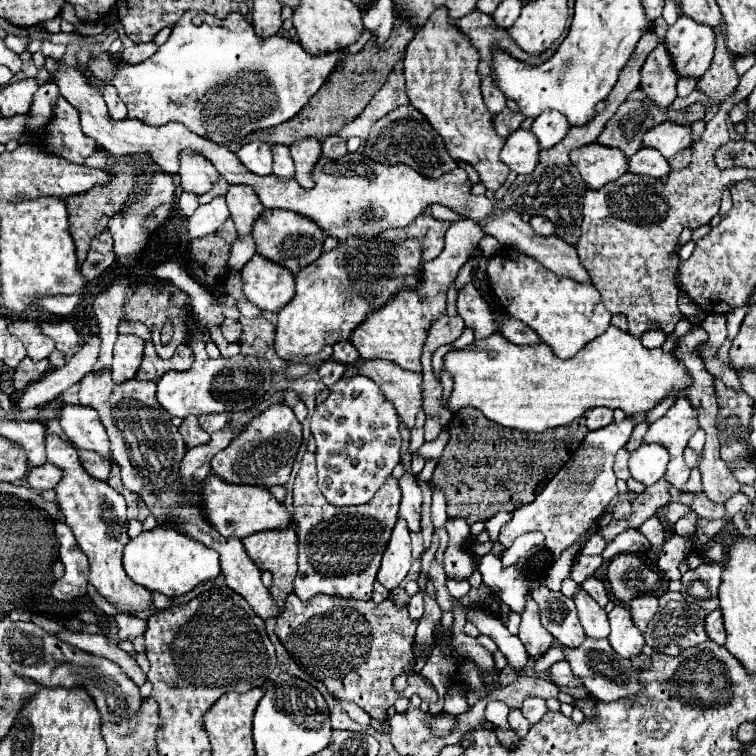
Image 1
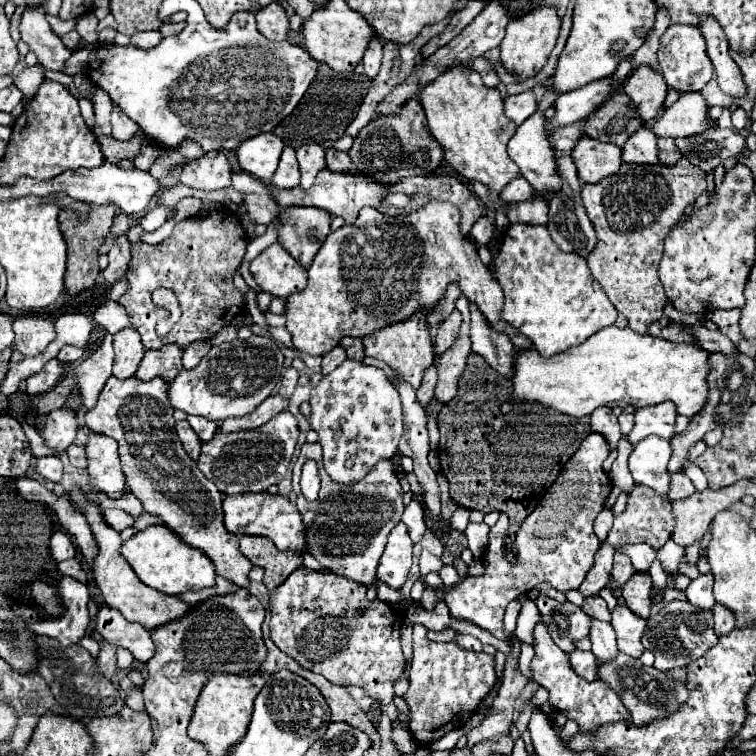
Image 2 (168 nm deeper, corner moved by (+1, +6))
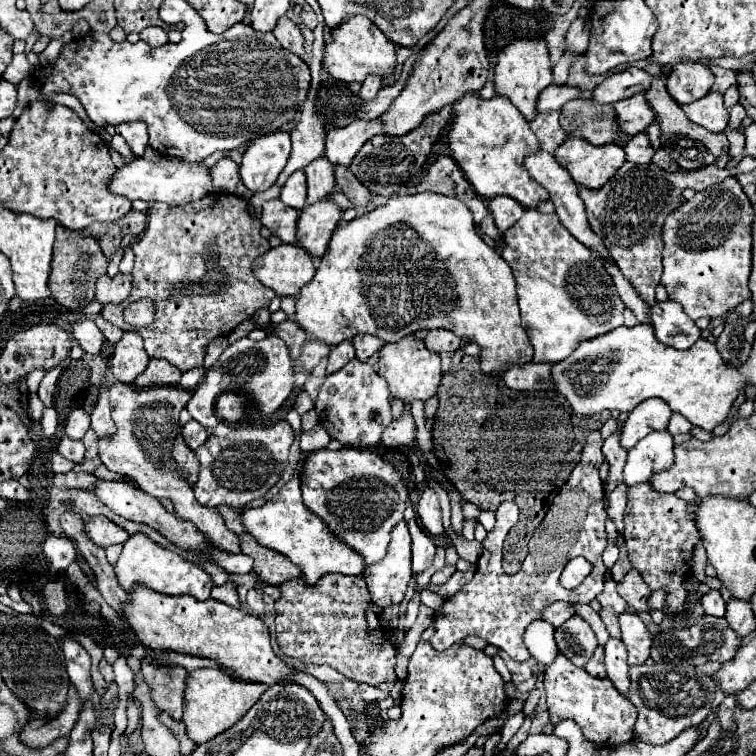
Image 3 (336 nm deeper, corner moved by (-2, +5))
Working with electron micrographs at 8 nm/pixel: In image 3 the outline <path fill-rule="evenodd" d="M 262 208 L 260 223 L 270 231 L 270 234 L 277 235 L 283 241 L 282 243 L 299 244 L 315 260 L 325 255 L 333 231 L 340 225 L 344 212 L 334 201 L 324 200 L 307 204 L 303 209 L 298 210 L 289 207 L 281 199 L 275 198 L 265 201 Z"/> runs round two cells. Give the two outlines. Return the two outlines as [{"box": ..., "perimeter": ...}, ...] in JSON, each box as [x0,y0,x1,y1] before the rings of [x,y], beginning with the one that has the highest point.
[{"box":[260,198,300,244],"perimeter":[[[275,198],[263,203],[260,223],[277,235],[282,243],[296,244],[296,224],[300,212],[289,207],[281,199]]]},{"box":[296,200,344,260],"perimeter":[[[320,200],[299,210],[296,224],[296,244],[319,260],[325,255],[335,228],[340,225],[344,210],[334,201]]]}]

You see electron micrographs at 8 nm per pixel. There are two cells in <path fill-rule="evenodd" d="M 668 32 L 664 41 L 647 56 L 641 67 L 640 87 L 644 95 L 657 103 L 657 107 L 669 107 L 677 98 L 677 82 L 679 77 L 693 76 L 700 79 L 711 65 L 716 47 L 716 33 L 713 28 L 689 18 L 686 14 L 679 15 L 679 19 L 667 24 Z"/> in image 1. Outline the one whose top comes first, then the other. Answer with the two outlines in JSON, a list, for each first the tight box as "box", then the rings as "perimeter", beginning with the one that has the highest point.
[{"box":[663,14,716,79],"perimeter":[[[686,14],[667,24],[668,32],[663,43],[670,52],[674,71],[678,76],[693,76],[700,79],[711,65],[716,47],[713,28],[689,18]]]},{"box":[640,42,678,107],"perimeter":[[[660,42],[647,56],[641,67],[640,87],[644,95],[657,103],[657,107],[669,107],[677,98],[678,72],[666,45]]]}]

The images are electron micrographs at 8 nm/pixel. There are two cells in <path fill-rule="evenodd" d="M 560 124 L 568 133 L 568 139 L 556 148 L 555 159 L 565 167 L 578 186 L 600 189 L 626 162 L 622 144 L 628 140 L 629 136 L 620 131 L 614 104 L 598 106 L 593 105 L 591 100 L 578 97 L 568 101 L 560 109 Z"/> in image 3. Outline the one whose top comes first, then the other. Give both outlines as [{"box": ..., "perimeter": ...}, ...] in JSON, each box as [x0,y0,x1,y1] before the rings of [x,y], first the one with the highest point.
[{"box":[560,97,629,146],"perimeter":[[[578,97],[560,109],[560,124],[568,136],[577,136],[595,146],[624,144],[629,138],[620,131],[614,104],[598,106]]]},{"box":[554,136,626,189],"perimeter":[[[568,136],[554,154],[575,184],[589,189],[603,187],[626,162],[622,144],[606,143],[595,146],[577,136]]]}]

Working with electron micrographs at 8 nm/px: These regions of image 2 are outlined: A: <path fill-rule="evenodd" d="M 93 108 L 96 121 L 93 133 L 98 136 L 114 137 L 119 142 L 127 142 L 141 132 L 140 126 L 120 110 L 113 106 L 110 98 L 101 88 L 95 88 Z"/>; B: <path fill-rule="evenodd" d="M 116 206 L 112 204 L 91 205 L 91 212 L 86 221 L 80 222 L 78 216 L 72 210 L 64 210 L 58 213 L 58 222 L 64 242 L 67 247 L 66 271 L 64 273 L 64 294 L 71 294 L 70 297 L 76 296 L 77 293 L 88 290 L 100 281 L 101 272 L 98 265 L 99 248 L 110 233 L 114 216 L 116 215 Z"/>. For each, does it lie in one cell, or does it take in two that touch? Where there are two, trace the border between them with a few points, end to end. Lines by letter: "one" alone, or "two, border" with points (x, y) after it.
A: two, border (113, 106), (110, 113), (111, 136)
B: one

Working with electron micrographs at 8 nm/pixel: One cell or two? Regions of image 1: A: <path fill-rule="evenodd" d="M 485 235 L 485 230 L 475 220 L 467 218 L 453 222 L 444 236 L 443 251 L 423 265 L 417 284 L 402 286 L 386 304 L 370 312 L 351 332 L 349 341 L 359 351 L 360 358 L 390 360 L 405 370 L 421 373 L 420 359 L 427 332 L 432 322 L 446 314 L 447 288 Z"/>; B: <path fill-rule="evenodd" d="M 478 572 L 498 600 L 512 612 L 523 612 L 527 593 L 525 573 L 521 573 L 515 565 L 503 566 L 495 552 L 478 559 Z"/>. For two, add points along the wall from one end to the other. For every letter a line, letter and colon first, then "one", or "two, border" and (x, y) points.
A: one
B: one

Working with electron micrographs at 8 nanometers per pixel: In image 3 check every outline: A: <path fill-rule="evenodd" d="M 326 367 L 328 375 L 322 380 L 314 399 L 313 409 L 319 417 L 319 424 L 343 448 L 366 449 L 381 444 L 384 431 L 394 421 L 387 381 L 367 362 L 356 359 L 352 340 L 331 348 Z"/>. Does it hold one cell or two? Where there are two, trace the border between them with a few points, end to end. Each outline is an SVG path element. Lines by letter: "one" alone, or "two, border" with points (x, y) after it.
A: two, border (355, 358), (351, 358), (343, 366), (328, 374)

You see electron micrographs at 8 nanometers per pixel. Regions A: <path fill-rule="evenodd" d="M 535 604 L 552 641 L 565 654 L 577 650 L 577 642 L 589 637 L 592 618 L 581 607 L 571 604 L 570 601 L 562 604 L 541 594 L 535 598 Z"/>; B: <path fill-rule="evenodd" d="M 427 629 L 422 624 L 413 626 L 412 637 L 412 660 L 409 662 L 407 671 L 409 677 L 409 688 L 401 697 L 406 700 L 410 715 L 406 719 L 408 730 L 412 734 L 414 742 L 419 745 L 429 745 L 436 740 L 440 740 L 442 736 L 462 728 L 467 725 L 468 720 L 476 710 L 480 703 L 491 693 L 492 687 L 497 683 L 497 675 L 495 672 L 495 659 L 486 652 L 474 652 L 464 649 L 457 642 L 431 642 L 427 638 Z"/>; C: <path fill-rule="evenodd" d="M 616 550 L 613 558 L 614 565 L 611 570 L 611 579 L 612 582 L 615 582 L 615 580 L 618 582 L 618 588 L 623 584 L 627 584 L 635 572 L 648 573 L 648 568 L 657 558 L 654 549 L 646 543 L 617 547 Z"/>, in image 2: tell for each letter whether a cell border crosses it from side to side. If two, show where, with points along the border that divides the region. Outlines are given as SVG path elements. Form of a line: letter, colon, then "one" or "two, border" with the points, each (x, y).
A: one
B: one
C: two, border (617, 551), (623, 551), (637, 570)

